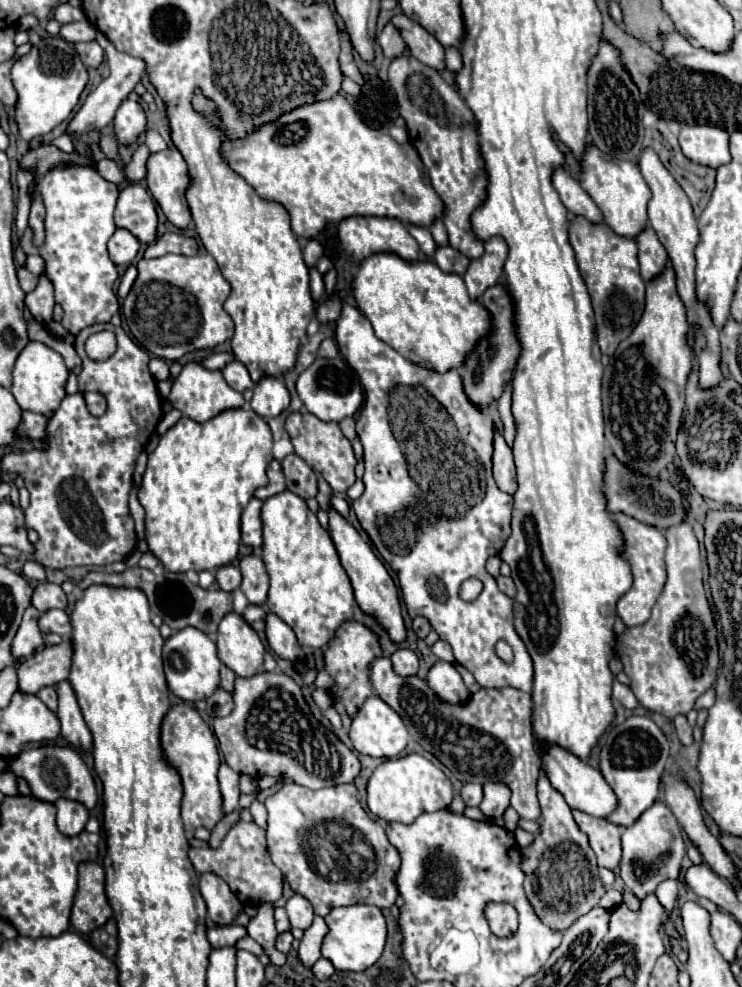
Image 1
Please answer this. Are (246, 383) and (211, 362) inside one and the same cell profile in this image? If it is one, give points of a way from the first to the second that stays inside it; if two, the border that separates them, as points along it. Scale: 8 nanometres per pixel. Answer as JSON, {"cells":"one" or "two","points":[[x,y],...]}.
{"cells":"two","points":[[222,370],[236,358]]}

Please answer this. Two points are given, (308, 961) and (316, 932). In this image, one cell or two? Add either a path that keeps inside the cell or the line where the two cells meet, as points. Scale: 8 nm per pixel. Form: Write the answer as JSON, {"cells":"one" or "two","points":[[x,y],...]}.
{"cells":"one","points":[[310,947]]}

